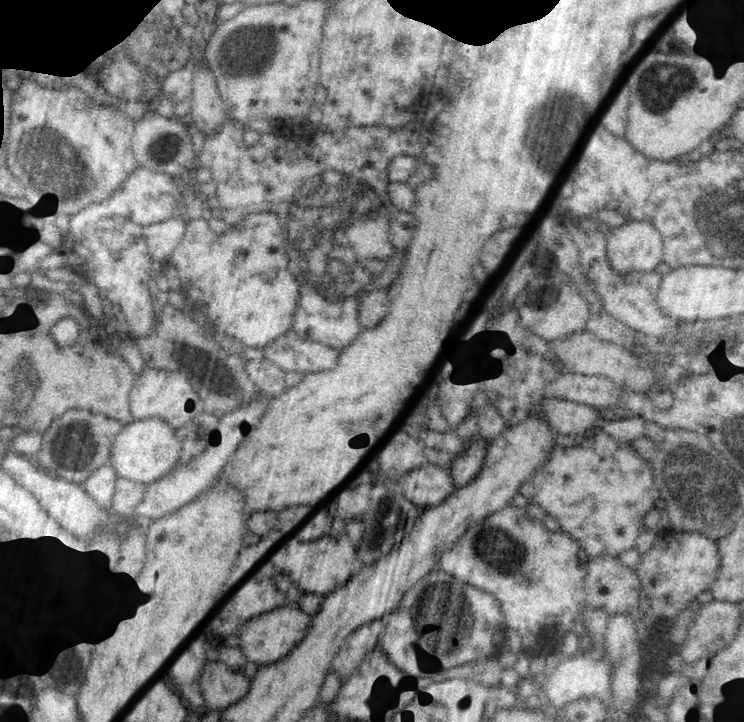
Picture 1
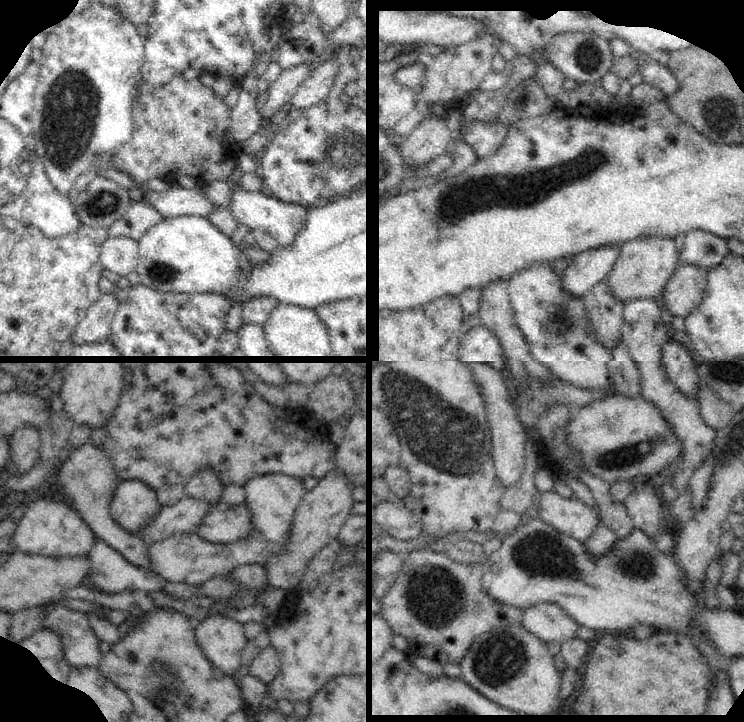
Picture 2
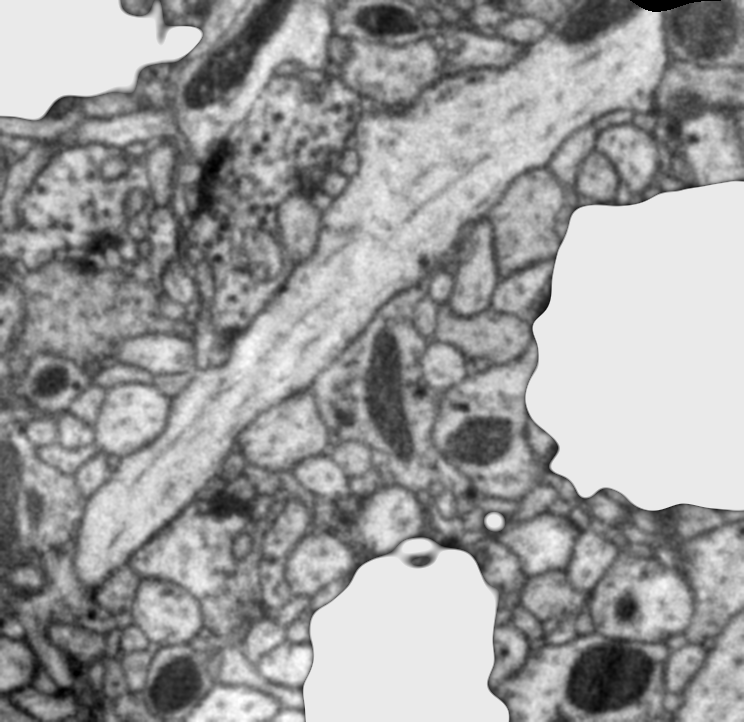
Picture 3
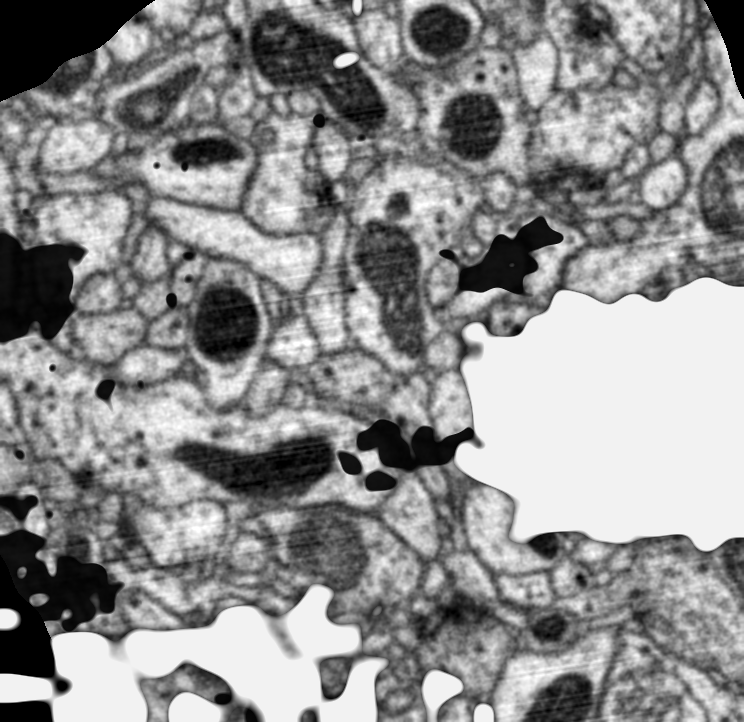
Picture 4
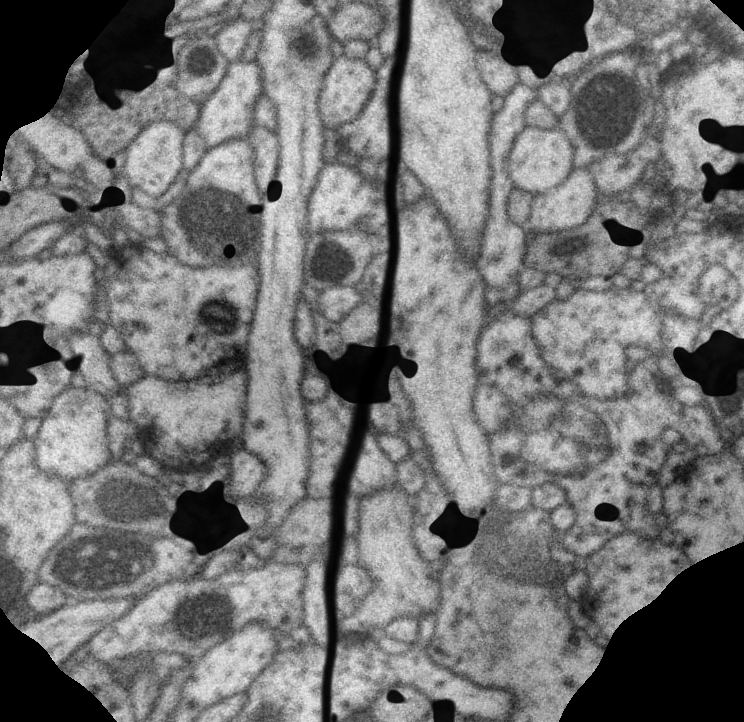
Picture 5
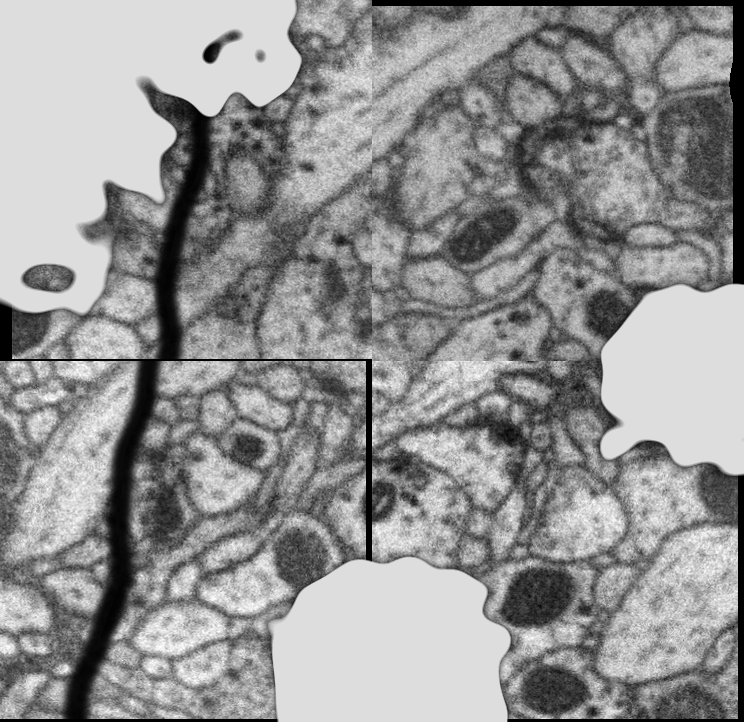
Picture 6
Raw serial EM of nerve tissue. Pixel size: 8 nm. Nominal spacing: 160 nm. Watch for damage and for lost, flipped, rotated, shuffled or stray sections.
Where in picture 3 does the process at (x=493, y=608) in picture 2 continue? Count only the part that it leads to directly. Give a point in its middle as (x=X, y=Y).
(x=549, y=596)

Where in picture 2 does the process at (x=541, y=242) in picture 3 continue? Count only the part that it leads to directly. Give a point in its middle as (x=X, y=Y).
(x=647, y=263)

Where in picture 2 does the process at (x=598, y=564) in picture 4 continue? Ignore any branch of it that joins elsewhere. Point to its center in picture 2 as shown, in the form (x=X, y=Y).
(x=96, y=325)

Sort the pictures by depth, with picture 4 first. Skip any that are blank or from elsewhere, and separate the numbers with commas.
4, 2, 3, 6, 5, 1

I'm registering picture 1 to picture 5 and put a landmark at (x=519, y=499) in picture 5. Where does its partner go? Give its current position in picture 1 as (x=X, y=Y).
(x=414, y=215)

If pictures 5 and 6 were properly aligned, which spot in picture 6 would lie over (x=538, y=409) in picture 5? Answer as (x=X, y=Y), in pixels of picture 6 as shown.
(x=224, y=170)

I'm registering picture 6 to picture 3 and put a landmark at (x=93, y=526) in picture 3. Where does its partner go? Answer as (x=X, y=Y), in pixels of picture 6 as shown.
(x=65, y=465)

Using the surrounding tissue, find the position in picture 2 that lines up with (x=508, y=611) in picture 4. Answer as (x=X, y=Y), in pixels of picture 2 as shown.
(x=159, y=193)

